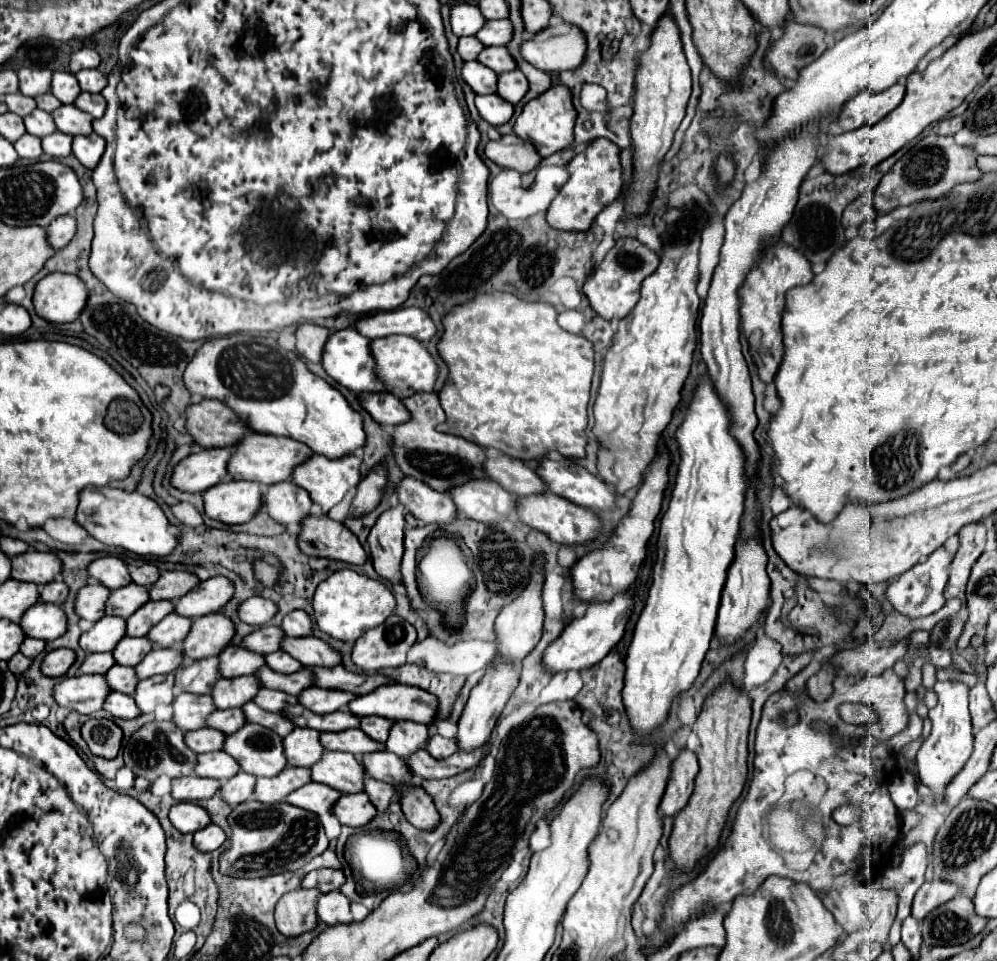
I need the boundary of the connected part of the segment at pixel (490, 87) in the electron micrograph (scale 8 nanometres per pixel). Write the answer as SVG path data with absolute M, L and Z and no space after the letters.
M471 61L463 65L463 79L477 95L497 93L497 73L479 61Z

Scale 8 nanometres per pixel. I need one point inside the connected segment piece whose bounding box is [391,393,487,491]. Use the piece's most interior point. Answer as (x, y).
(441, 460)

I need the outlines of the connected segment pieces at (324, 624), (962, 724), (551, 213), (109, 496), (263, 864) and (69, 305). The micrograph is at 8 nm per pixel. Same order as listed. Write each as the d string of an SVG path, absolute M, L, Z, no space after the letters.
M343 569L333 573L327 581L323 581L317 587L313 597L313 609L315 623L319 625L321 631L335 639L355 643L367 629L381 625L393 613L395 597L381 581L359 575L353 569Z
M945 681L935 683L935 693L939 697L939 703L935 709L929 711L931 719L931 735L921 745L917 753L917 769L919 769L919 781L931 787L937 807L943 809L943 785L963 769L967 763L967 757L971 755L971 741L973 741L973 729L971 729L971 717L969 717L969 687L961 681Z
M595 139L589 143L585 153L577 153L569 169L569 181L561 187L559 195L547 209L547 223L555 229L563 231L587 231L599 211L603 211L609 203L613 203L623 191L623 169L619 161L619 147L609 139Z
M115 487L81 489L75 521L89 533L89 537L105 545L123 547L137 555L163 557L169 555L171 549L175 549L175 545L179 543L177 535L169 533L169 521L161 507L153 499L137 491L121 491Z
M245 801L233 807L227 819L231 825L231 847L221 855L219 869L223 875L263 877L273 873L297 871L329 847L329 839L323 831L319 817L285 801L275 805Z
M49 273L33 293L33 305L39 317L51 323L71 323L83 311L87 301L87 287L75 275Z

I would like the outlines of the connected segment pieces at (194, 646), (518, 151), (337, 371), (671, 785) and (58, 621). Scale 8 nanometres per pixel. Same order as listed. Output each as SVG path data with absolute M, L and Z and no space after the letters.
M223 613L205 615L193 621L191 633L183 641L183 651L191 659L219 657L235 635L235 625Z
M515 133L503 135L499 141L489 141L485 155L503 169L513 169L517 173L529 173L541 163L541 155L535 151L535 145L523 141Z
M341 329L331 333L325 349L323 349L323 369L327 371L329 377L333 377L339 385L361 393L361 391L383 391L383 383L379 381L379 377L375 377L375 361L371 357L371 349L369 349L369 339L359 335L355 329Z
M681 749L677 759L671 765L671 777L667 781L665 795L661 799L661 811L663 815L677 815L689 801L693 793L693 781L699 771L697 755L691 749Z
M37 603L23 615L21 623L27 637L51 641L67 633L67 615L55 603Z

